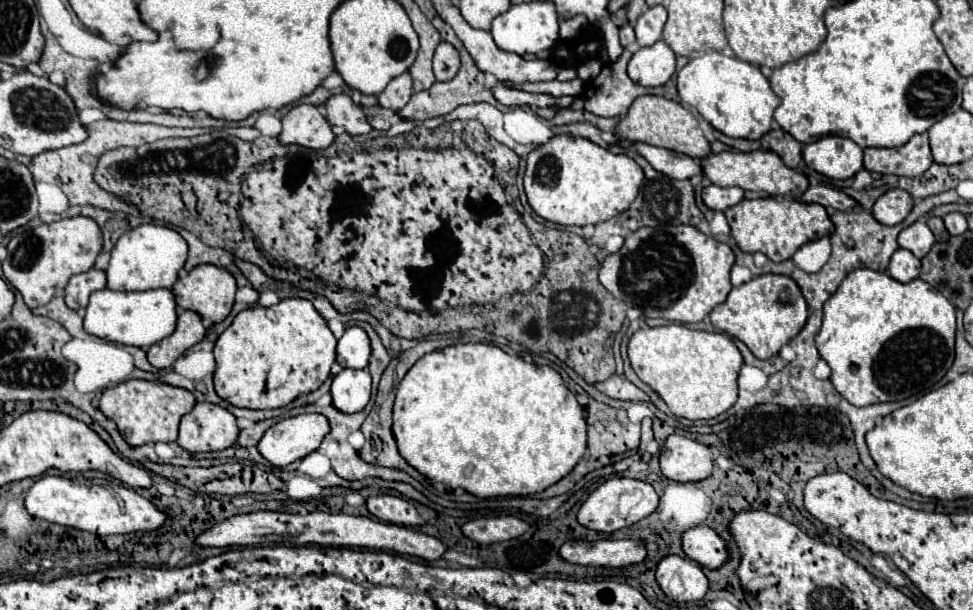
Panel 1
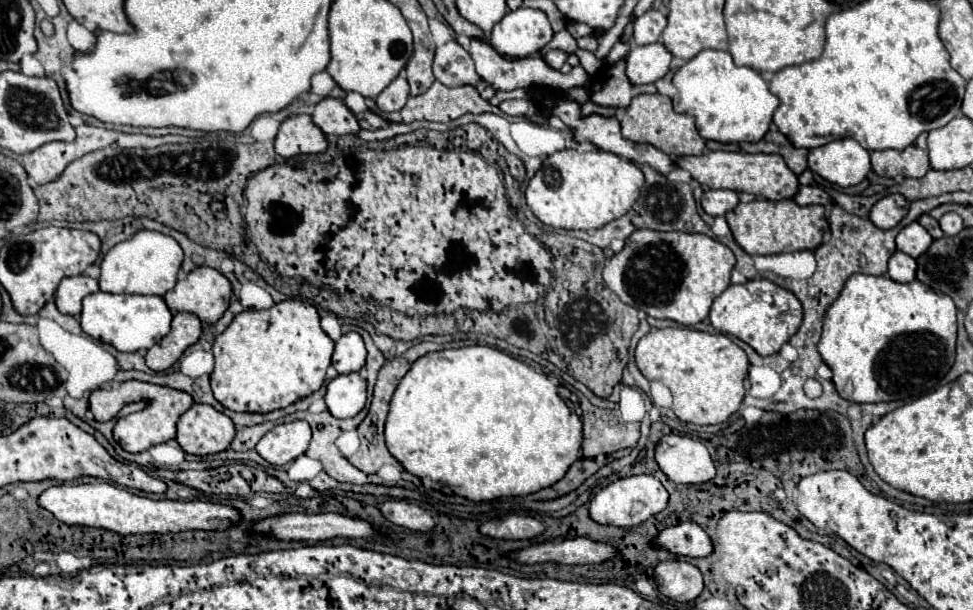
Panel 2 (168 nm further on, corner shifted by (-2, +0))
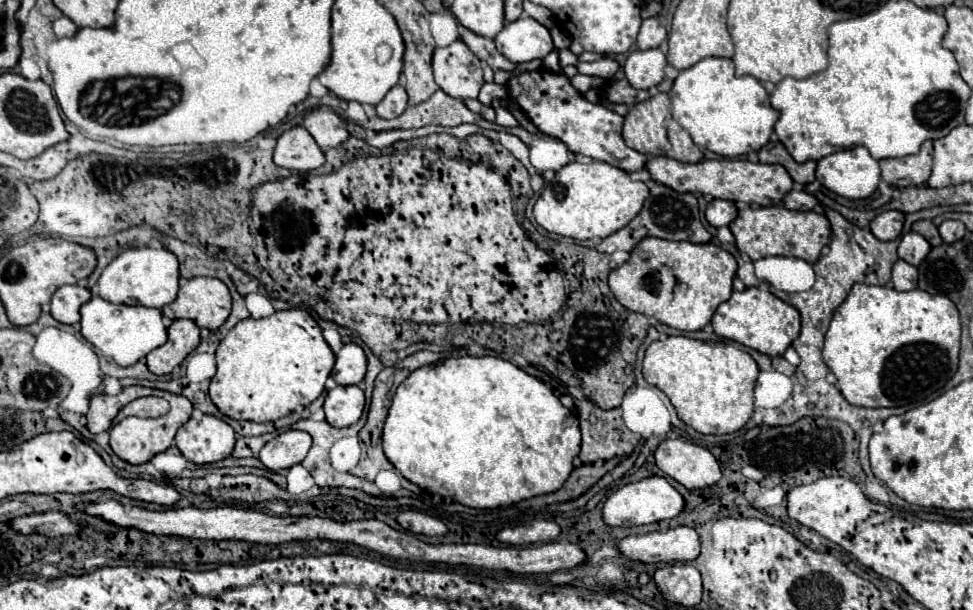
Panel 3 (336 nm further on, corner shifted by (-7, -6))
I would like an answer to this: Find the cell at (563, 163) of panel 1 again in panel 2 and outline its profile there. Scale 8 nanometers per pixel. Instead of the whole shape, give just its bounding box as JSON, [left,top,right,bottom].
[525,149,643,229]

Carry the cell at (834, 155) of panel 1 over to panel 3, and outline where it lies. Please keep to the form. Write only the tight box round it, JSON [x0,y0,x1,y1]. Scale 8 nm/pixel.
[816,147,880,199]

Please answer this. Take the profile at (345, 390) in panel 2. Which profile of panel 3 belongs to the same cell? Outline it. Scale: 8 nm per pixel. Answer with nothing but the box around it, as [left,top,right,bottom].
[324,385,364,427]

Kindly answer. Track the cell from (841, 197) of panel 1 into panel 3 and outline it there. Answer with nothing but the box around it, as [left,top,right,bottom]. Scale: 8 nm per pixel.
[782,191,816,211]

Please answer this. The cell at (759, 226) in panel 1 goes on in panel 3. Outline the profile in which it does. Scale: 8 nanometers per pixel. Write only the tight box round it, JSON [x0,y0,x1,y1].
[730,205,830,263]

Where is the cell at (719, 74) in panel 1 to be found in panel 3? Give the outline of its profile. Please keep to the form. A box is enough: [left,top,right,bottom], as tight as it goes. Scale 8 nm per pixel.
[670,57,778,157]

